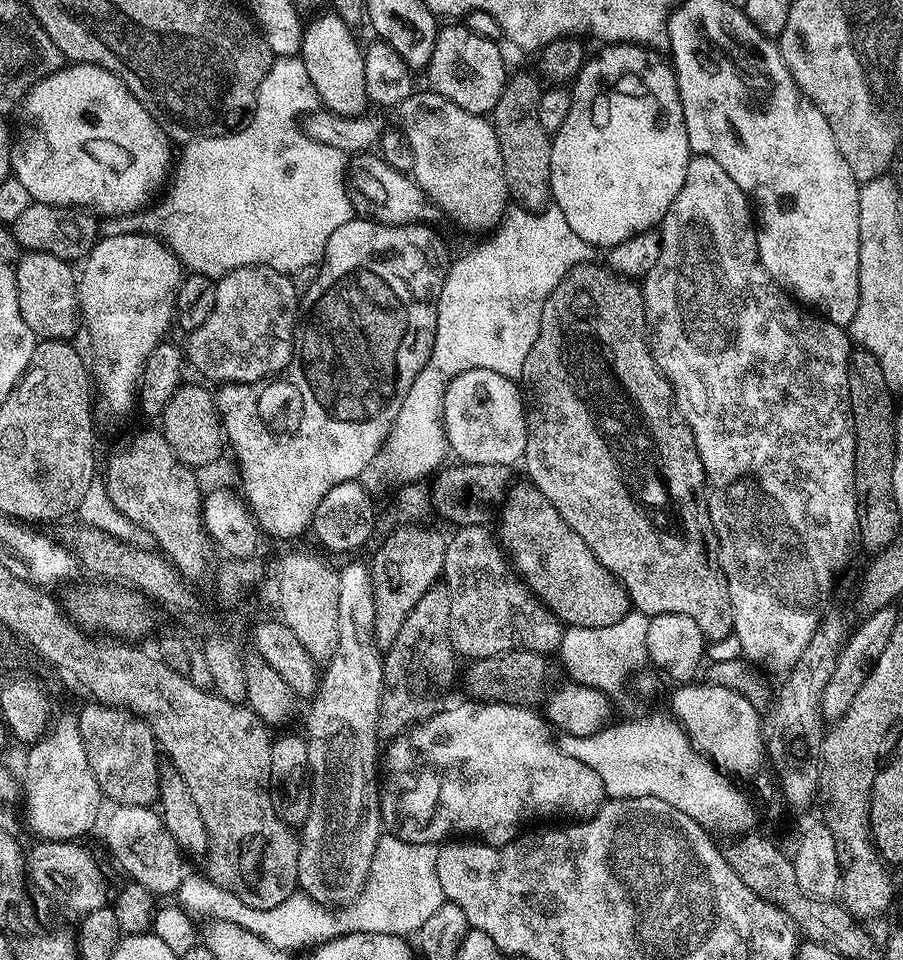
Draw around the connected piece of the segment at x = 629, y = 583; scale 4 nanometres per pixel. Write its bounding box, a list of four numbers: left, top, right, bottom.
[519,262,733,641]

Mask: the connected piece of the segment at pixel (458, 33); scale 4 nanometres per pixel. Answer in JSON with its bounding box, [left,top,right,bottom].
[426,23,506,116]

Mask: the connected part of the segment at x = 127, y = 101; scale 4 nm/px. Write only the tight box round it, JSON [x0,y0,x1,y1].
[10,63,169,217]

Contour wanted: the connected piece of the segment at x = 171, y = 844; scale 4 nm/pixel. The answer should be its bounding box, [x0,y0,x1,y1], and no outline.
[91,797,186,896]

